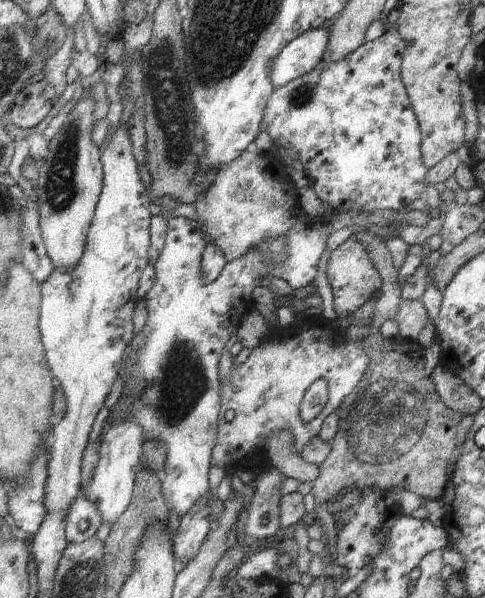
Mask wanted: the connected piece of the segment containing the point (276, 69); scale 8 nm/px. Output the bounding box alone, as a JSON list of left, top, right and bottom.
[272,28,330,87]

